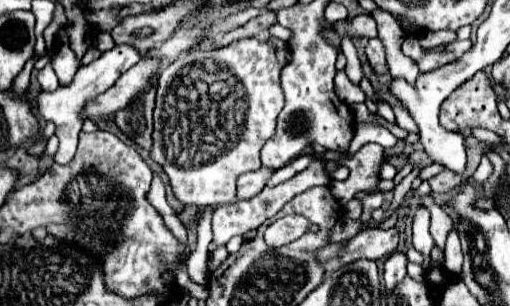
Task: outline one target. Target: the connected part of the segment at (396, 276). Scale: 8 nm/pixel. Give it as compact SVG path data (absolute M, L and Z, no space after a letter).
M393 252L387 262L385 262L385 272L383 272L383 278L385 278L385 286L387 290L395 290L395 286L399 282L403 282L403 278L407 276L407 256L401 254L401 252Z

